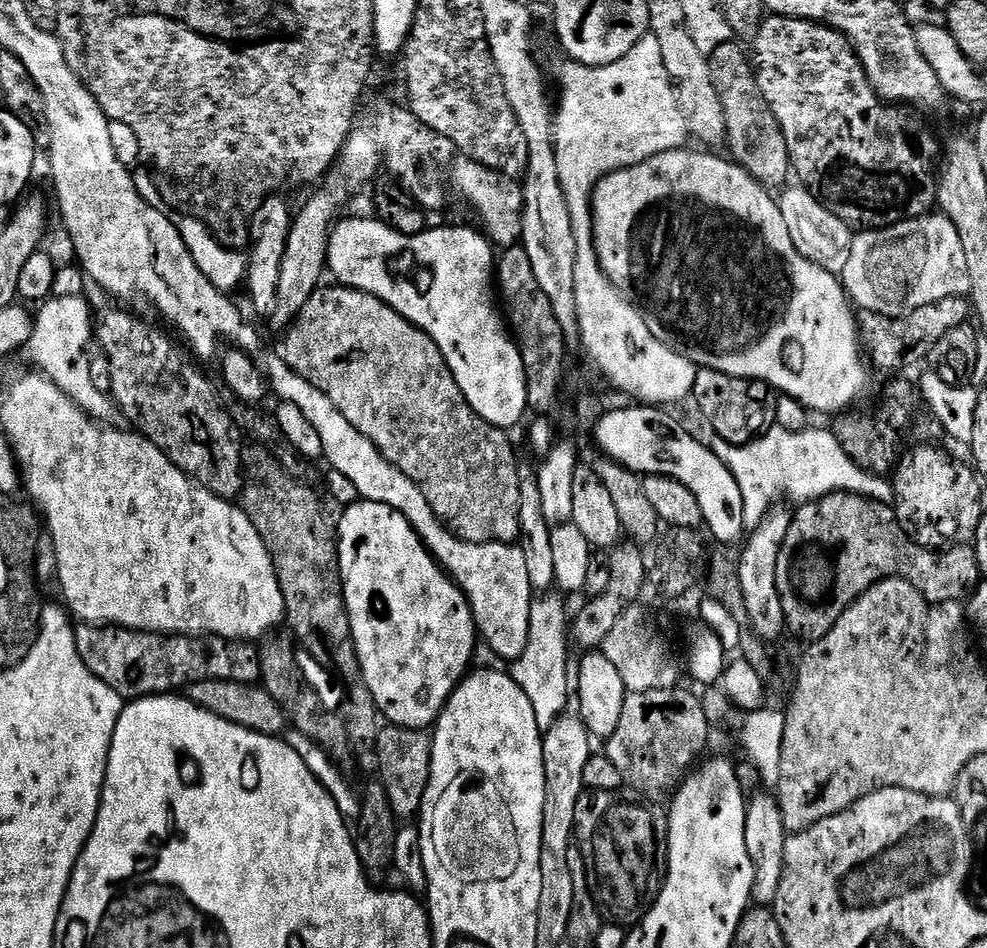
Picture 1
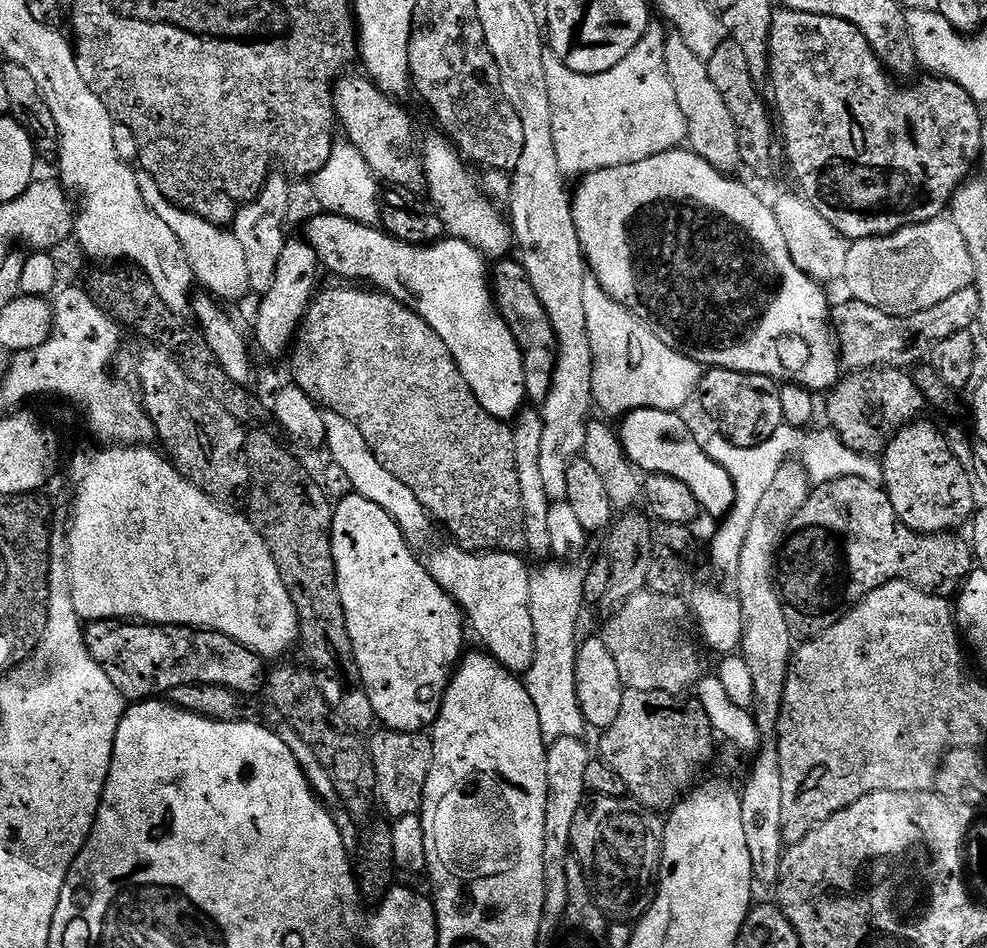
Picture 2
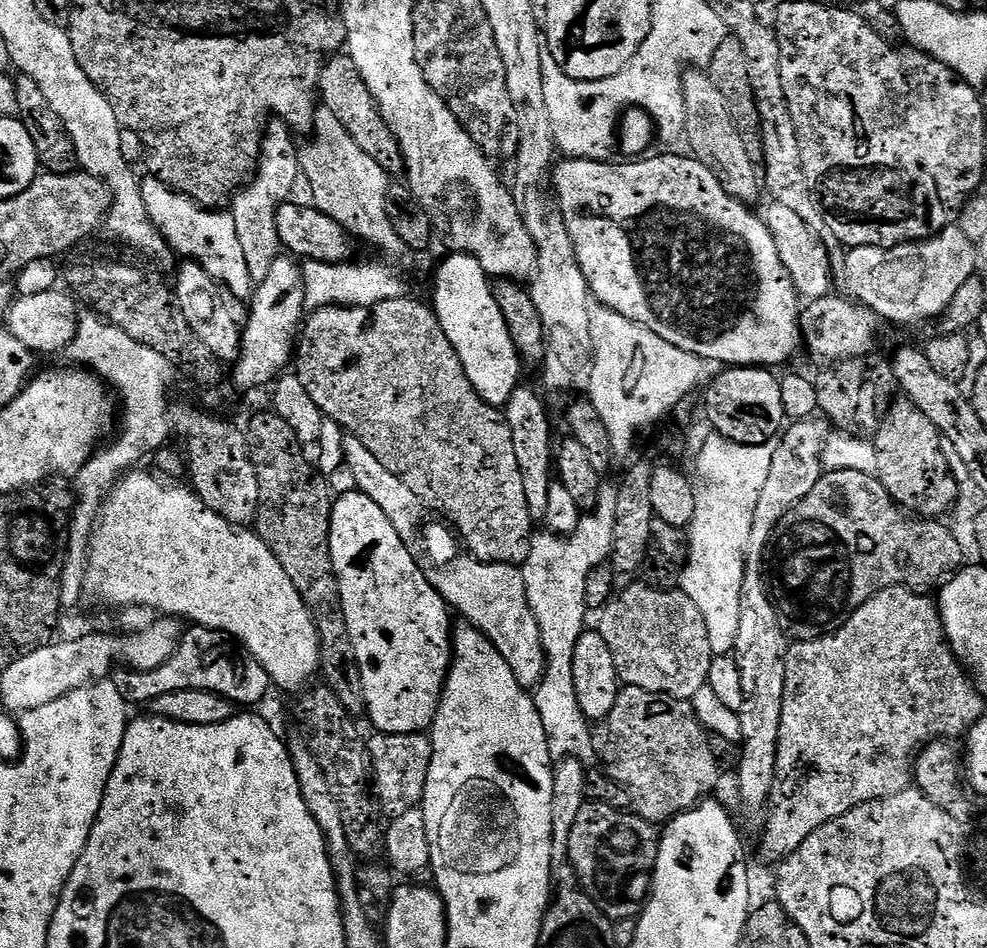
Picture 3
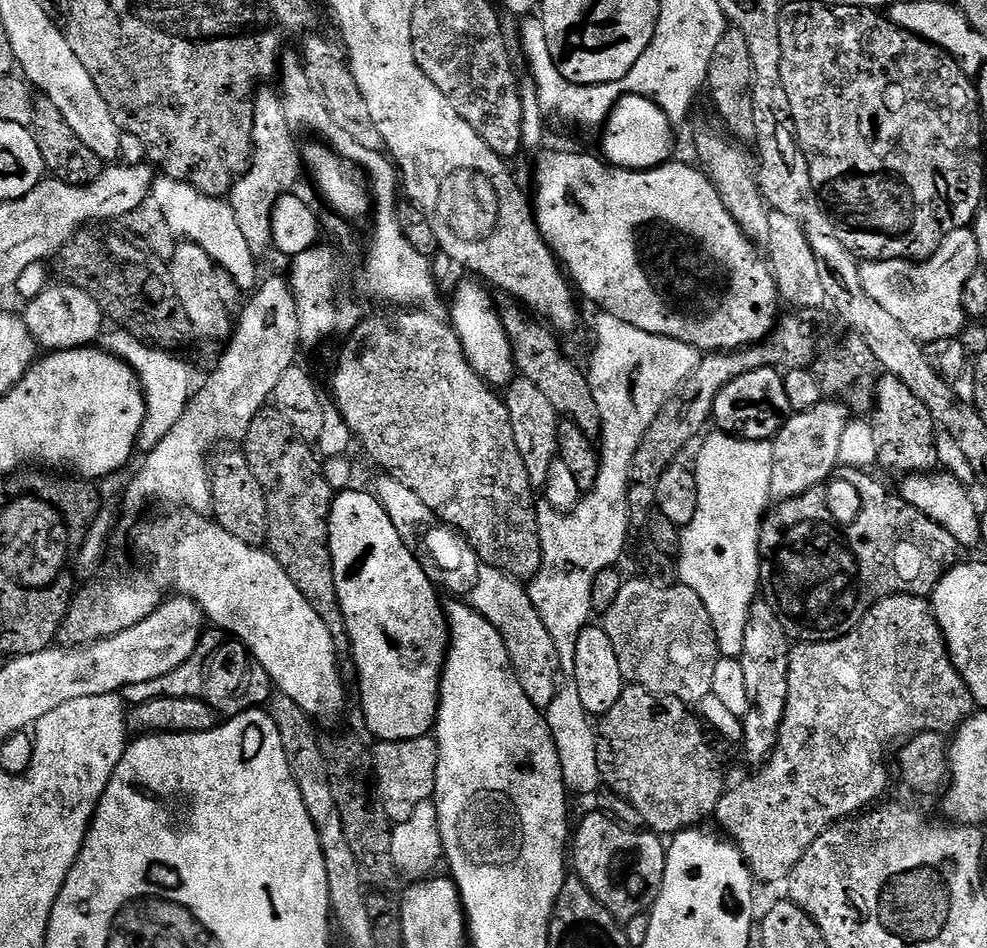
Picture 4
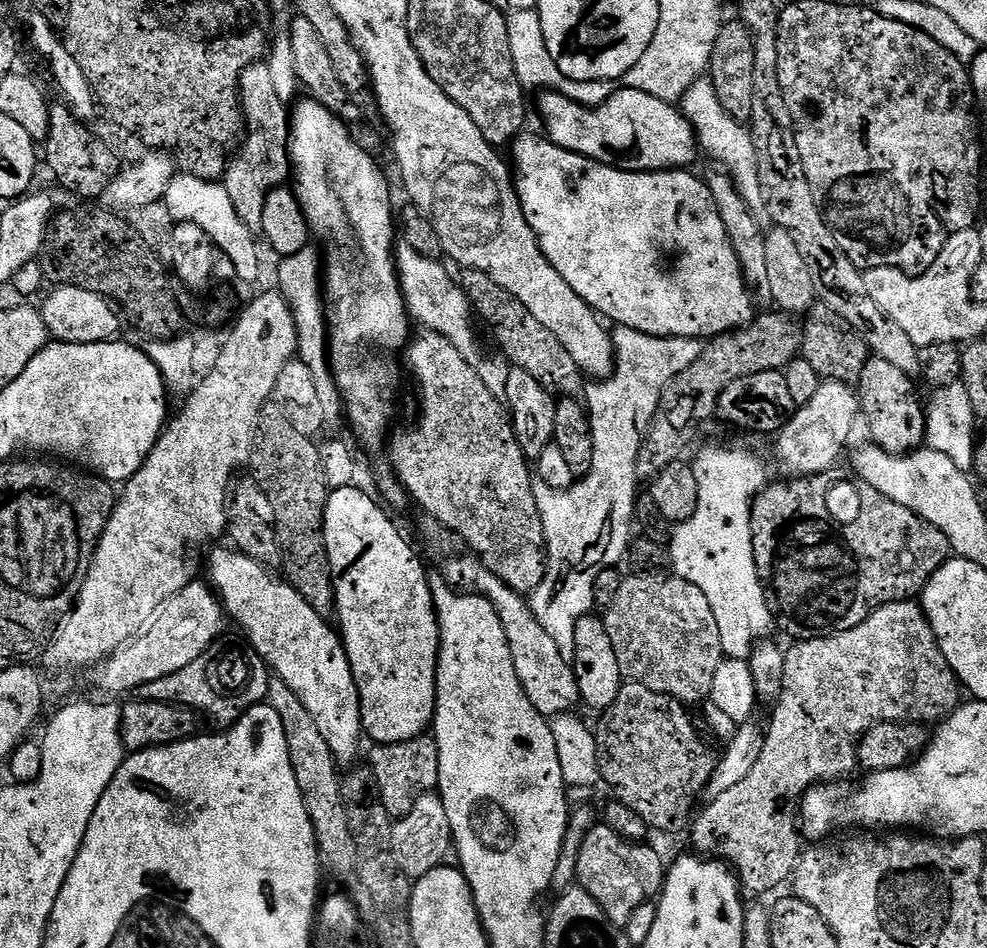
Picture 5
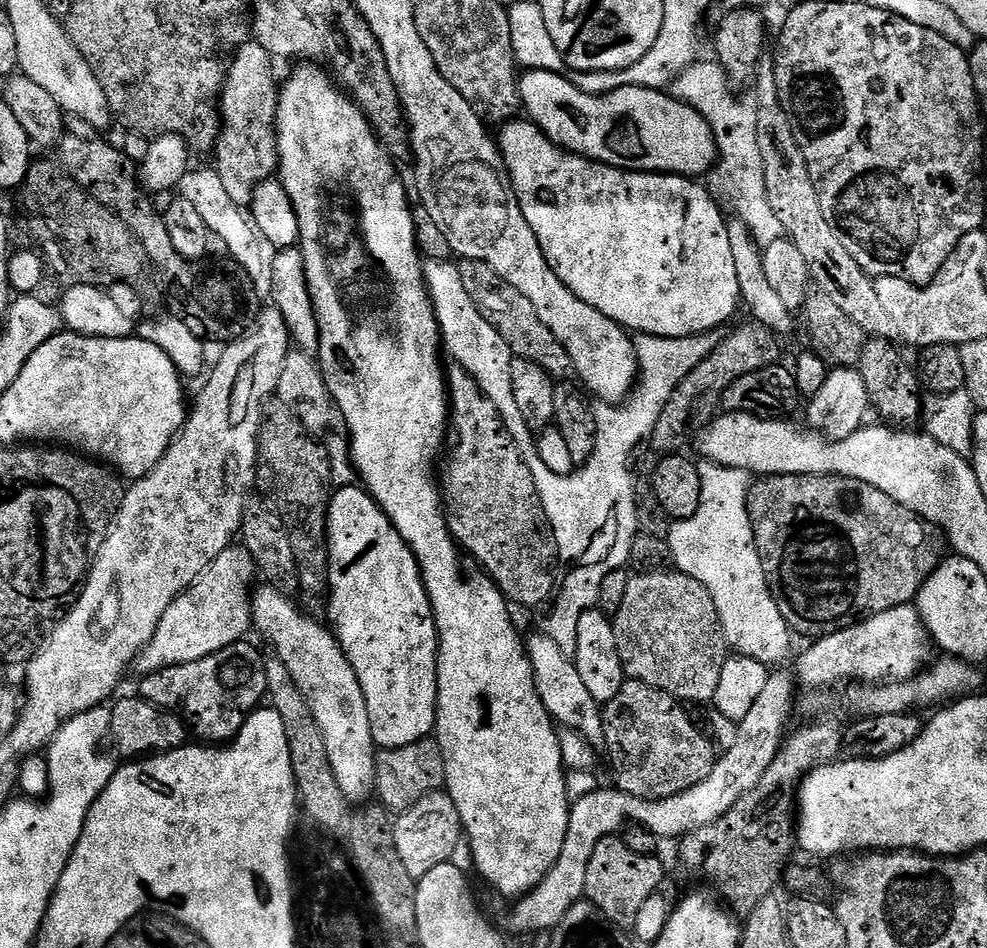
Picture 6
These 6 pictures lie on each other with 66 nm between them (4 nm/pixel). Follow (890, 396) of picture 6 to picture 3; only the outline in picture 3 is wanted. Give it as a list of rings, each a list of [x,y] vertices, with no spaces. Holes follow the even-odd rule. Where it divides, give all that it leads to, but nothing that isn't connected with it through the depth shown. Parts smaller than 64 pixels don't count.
[[[907,398],[893,399],[876,429],[874,443],[878,466],[874,473],[881,486],[901,508],[920,518],[940,518],[952,508],[962,492],[961,485],[948,471],[945,441],[940,432]]]

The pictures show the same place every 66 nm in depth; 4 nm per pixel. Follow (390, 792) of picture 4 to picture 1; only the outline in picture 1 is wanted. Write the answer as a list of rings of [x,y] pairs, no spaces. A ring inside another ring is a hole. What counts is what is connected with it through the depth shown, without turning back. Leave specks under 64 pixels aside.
[[[381,727],[374,757],[380,763],[378,779],[384,784],[390,806],[397,818],[420,816],[424,806],[424,795],[430,782],[432,769],[432,737],[419,728]]]

